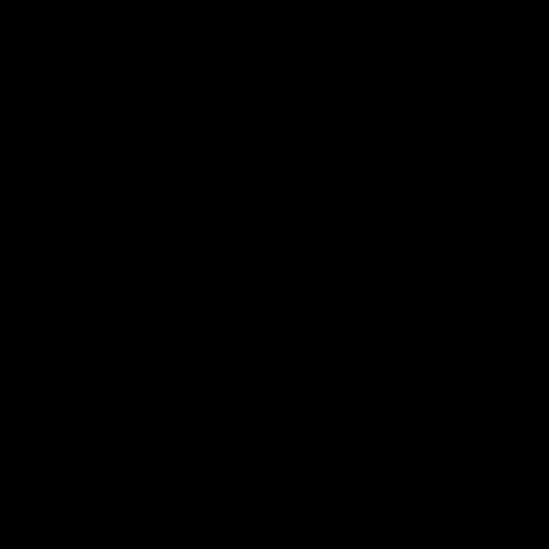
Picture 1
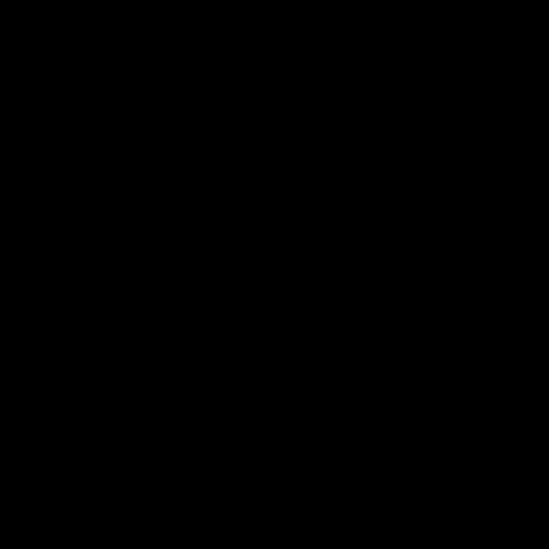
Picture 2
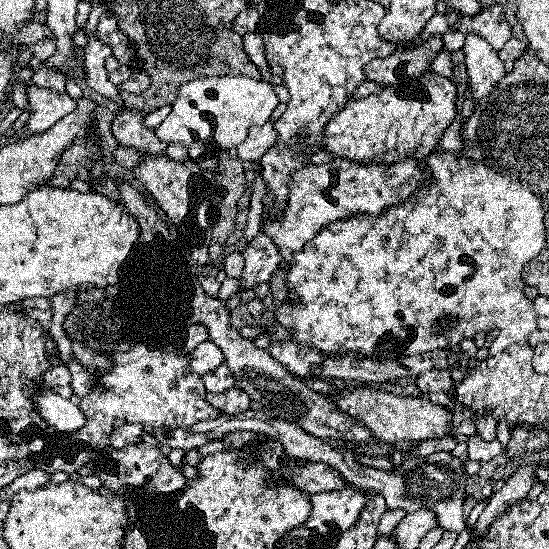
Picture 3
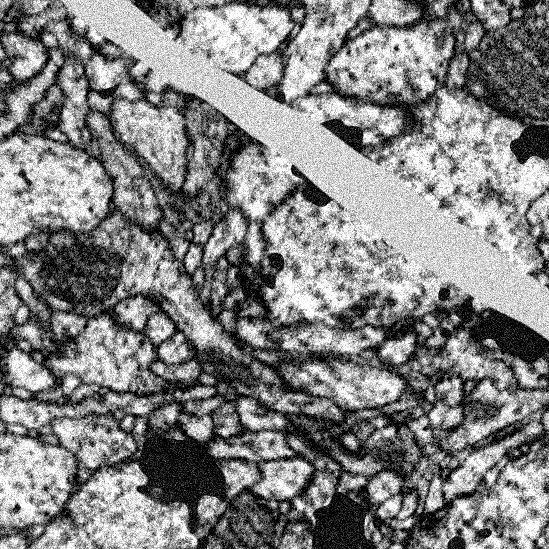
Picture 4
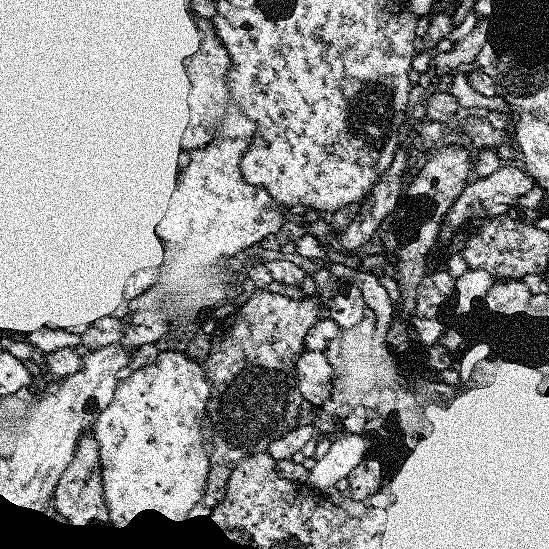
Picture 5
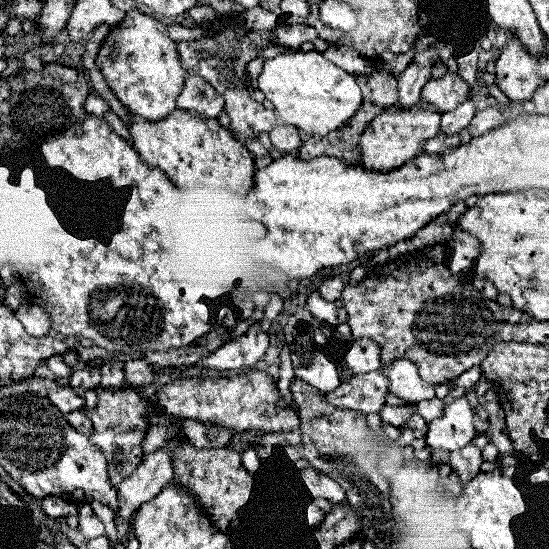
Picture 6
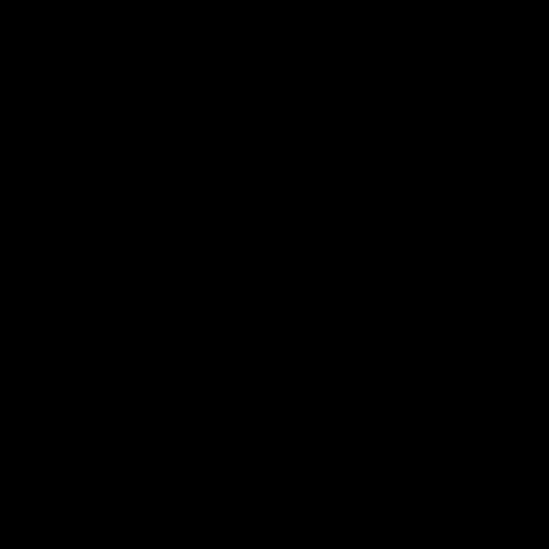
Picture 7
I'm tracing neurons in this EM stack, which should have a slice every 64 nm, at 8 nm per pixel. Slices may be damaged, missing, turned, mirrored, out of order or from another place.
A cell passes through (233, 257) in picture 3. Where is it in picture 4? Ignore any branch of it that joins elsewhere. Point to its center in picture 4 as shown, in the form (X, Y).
(203, 233)

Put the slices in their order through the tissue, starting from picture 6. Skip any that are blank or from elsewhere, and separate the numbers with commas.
6, 5, 4, 3

